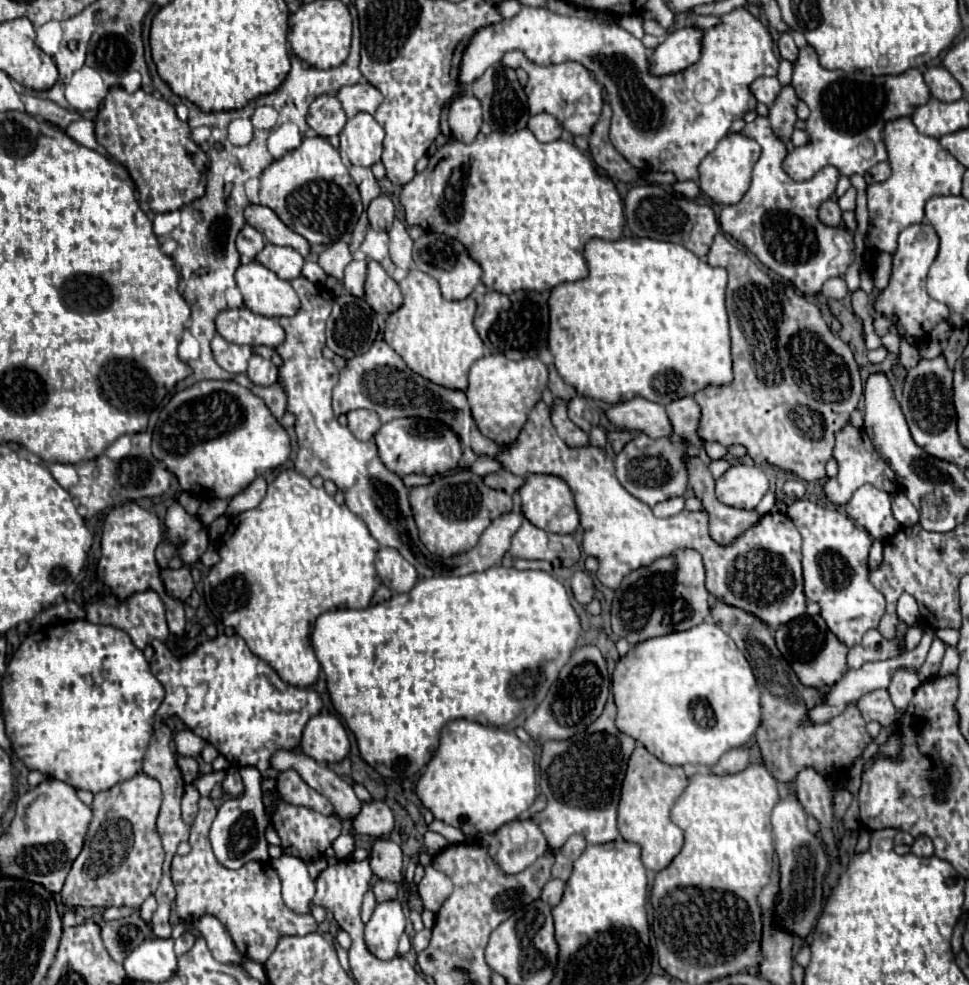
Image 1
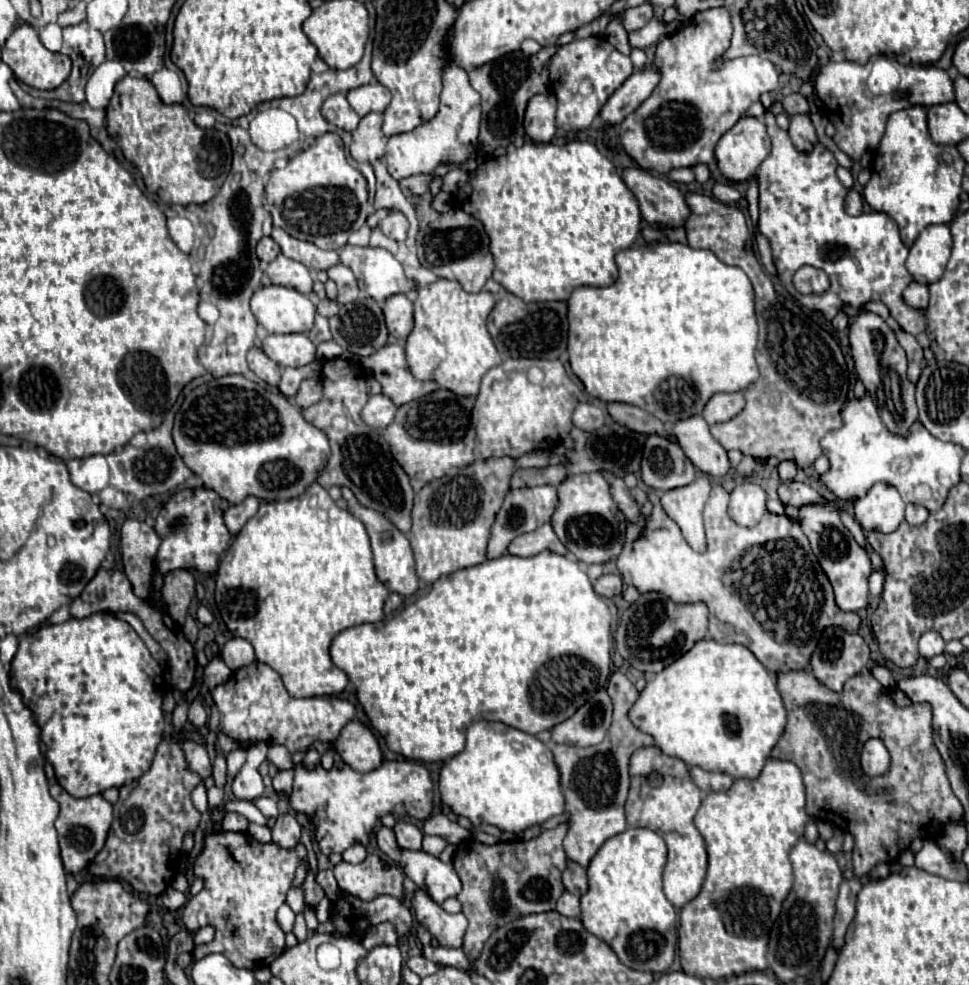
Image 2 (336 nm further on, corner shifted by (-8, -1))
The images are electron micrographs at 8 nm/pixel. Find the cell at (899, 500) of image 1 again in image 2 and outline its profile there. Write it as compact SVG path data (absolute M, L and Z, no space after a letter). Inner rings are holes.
M909 504L909 506L907 506L907 522L909 522L911 526L923 524L923 522L927 520L927 516L929 516L929 510L927 510L927 508L917 506L917 504Z

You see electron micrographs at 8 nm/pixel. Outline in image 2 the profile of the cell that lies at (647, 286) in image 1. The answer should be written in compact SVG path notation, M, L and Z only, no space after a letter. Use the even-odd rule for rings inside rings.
M653 242L645 244L641 248L627 248L617 254L617 268L619 278L613 286L607 288L593 288L593 286L581 286L573 290L569 298L569 362L575 372L575 376L583 382L585 390L601 398L605 402L625 402L637 408L647 410L649 414L657 416L663 424L675 424L677 420L691 418L695 414L701 414L709 398L717 392L741 392L751 382L757 380L759 368L755 362L755 346L757 346L757 318L755 318L755 296L753 296L753 284L747 278L747 274L737 266L723 264L711 250L697 250L687 244L677 242Z

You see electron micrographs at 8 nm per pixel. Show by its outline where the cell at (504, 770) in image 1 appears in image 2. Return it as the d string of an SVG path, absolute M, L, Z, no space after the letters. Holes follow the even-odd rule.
M477 720L467 728L465 750L441 768L439 794L457 816L469 818L473 826L493 824L513 834L565 812L559 768L551 750L535 736L503 722Z

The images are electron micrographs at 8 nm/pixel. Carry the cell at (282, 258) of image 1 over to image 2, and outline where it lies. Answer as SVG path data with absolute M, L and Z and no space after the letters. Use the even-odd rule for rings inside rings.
M279 254L267 268L267 276L273 284L277 286L287 286L287 288L293 288L301 294L309 294L311 292L311 286L313 286L313 278L309 274L309 270L297 262L297 260L291 260L283 254Z

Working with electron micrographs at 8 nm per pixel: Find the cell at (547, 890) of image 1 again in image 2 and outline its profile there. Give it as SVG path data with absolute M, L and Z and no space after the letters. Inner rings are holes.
M563 892L563 896L557 900L557 912L561 912L563 916L571 916L571 918L577 918L581 914L581 906L579 906L579 898L569 894L569 892Z

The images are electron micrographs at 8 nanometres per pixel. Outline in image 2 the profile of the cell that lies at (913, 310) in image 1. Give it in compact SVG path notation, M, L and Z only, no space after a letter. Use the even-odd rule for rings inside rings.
M947 224L927 226L915 240L909 250L907 270L913 274L913 280L923 284L937 282L951 256L953 236Z

